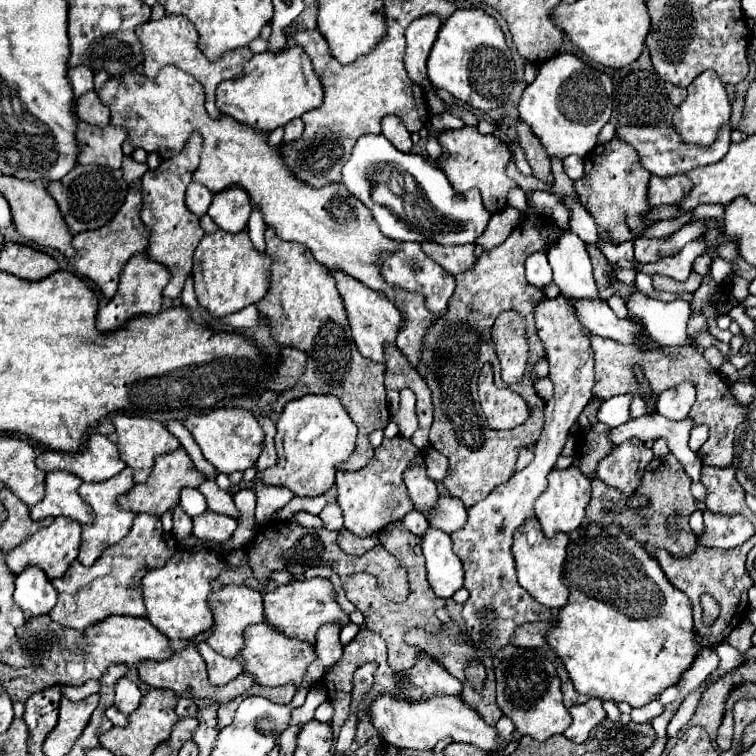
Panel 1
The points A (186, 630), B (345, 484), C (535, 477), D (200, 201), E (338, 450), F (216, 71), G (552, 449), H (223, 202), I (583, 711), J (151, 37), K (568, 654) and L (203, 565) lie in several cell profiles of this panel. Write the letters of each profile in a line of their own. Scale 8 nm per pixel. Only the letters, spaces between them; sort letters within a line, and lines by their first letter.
A L
B
C G
D
E
F J
H
I
K

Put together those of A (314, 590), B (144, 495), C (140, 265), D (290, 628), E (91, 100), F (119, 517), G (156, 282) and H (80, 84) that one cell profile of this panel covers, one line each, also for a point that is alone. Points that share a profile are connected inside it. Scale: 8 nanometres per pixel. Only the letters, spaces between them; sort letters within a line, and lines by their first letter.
A D
B
C G
E
F
H

